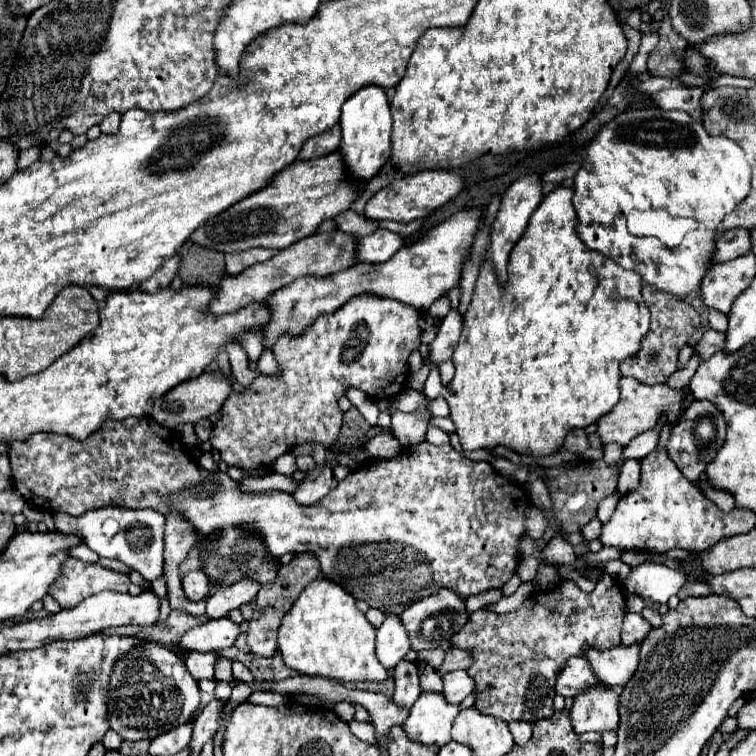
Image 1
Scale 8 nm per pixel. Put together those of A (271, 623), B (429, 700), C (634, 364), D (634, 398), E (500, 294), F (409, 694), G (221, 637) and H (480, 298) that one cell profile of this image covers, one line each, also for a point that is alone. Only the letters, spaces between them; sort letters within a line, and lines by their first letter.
A
B
C
D
E H
F
G

